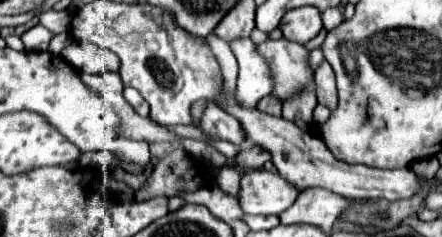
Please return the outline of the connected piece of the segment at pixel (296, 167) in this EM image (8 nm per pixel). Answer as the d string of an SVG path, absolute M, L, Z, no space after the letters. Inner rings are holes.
M221 85L213 93L211 101L241 123L245 141L271 153L271 161L277 167L279 175L289 179L291 183L297 183L301 191L307 187L321 187L321 189L333 191L349 199L387 199L387 201L409 199L419 191L419 177L411 169L409 171L399 171L399 169L385 171L385 169L375 169L367 165L341 163L339 159L333 157L333 153L327 149L327 145L317 135L303 131L293 121L287 121L283 117L273 117L269 113L259 111L257 107L241 105L237 101L237 93L225 91L225 85Z

